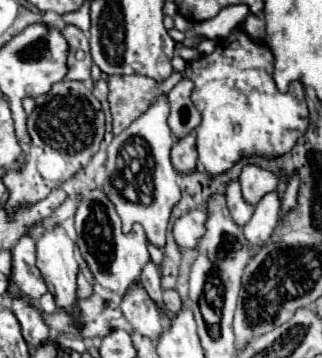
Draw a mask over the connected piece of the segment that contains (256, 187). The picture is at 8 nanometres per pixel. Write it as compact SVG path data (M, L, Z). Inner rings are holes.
M255 165L243 167L239 181L241 181L243 199L253 207L261 201L263 195L267 195L267 193L277 189L277 177L271 171L259 169Z

